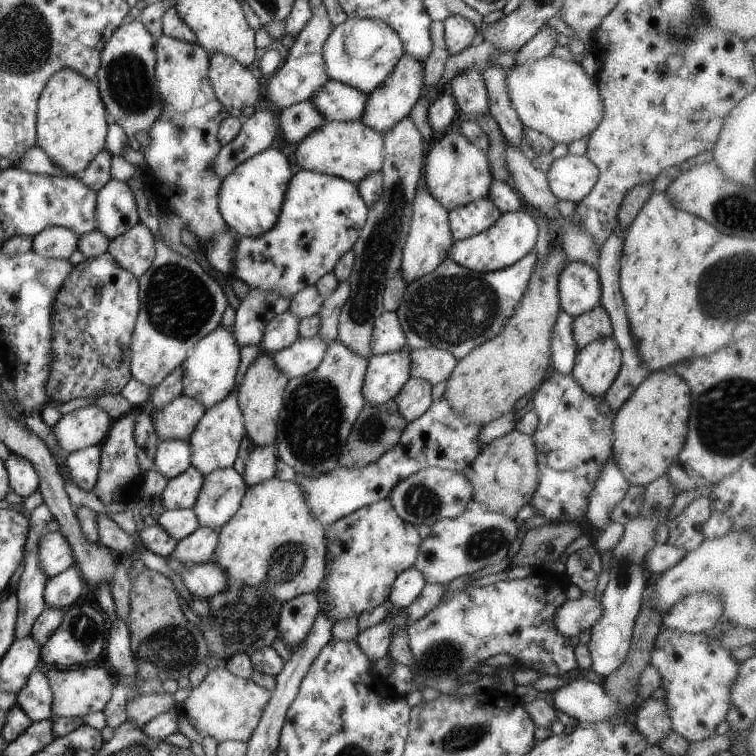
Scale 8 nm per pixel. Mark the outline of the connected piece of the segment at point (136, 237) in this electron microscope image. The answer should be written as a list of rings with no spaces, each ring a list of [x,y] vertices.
[[[139,222],[124,234],[111,240],[108,252],[116,258],[122,268],[126,269],[126,272],[140,278],[154,262],[155,240],[150,229]]]

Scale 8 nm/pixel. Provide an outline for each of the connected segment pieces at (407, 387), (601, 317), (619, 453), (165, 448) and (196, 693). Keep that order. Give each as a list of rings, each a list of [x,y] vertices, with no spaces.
[[[409,378],[394,400],[400,414],[408,422],[413,421],[432,404],[432,385],[421,378]]]
[[[601,304],[574,317],[571,327],[577,349],[603,337],[613,336],[612,320]]]
[[[670,370],[649,374],[618,408],[613,419],[612,457],[631,485],[646,486],[666,474],[682,450],[690,416],[690,386]]]
[[[187,440],[159,441],[152,467],[165,478],[170,480],[182,474],[190,465],[190,444]]]
[[[222,665],[210,669],[204,680],[192,688],[189,696],[178,703],[175,710],[186,716],[202,737],[210,736],[218,743],[227,740],[247,743],[272,694],[252,679],[238,677]]]

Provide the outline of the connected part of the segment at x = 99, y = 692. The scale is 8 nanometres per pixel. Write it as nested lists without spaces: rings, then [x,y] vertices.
[[[80,666],[80,668],[51,667],[46,673],[48,684],[54,694],[52,712],[54,717],[80,718],[86,714],[103,711],[112,696],[116,684],[113,674],[104,666]]]

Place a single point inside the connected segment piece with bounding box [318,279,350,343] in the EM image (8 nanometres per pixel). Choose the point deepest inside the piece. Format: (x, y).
(329, 314)

